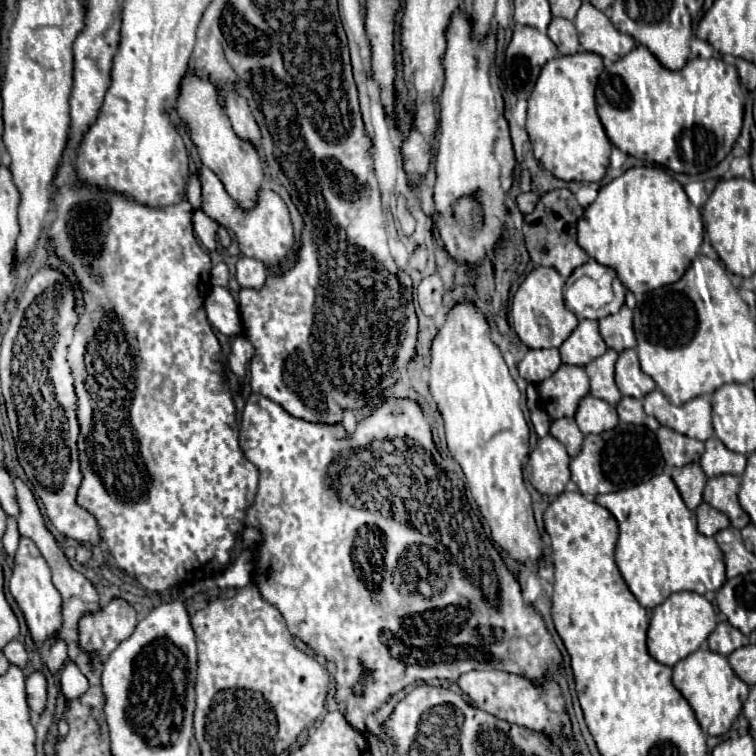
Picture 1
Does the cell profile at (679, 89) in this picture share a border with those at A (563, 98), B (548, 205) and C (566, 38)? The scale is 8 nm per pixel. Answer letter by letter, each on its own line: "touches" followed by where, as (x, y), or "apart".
A: touches (597, 111)
B: apart
C: apart

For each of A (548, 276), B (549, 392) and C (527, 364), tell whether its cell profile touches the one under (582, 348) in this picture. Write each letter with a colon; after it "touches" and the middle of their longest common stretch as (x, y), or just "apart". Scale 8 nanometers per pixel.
A: touches (569, 335)
B: touches (573, 364)
C: touches (560, 356)

